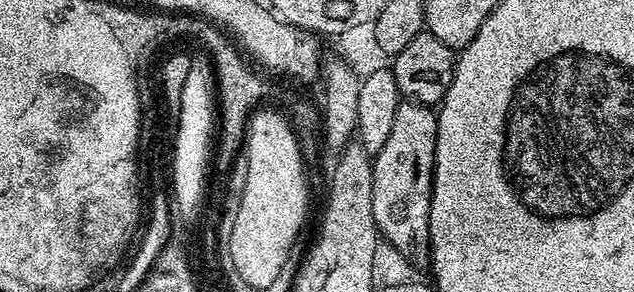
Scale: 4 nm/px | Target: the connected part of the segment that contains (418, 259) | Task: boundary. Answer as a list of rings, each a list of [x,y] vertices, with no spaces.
[[[403,100],[396,108],[396,121],[392,123],[392,133],[389,134],[388,140],[384,144],[384,148],[380,148],[380,152],[373,155],[374,171],[372,172],[372,216],[374,223],[378,225],[378,233],[383,239],[386,238],[394,245],[394,250],[402,258],[407,258],[414,266],[426,266],[430,260],[430,197],[432,196],[432,188],[434,187],[434,157],[436,156],[436,136],[438,135],[438,115],[425,102],[416,102],[413,100]]]

